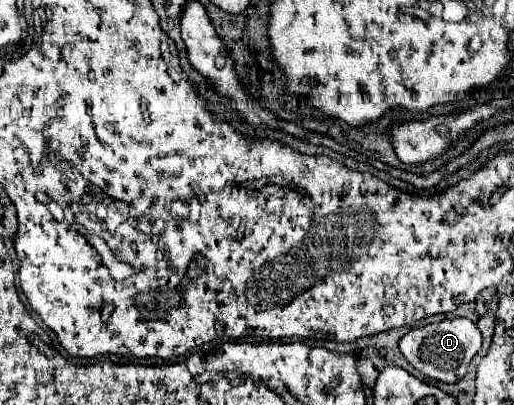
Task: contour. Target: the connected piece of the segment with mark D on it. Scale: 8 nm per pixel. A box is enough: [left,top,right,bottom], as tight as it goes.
[399,318,481,384]

